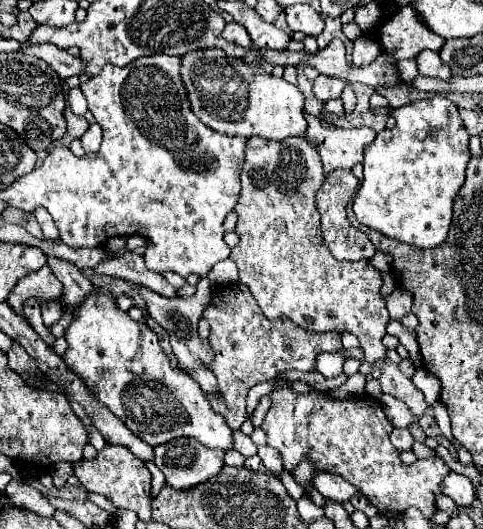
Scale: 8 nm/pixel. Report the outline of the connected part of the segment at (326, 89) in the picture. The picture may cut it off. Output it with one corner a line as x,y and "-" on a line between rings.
318,75
312,81
312,91
320,103
326,103
330,99
338,99
340,93
344,91
344,87
346,87
346,83
342,79
328,77
328,75

